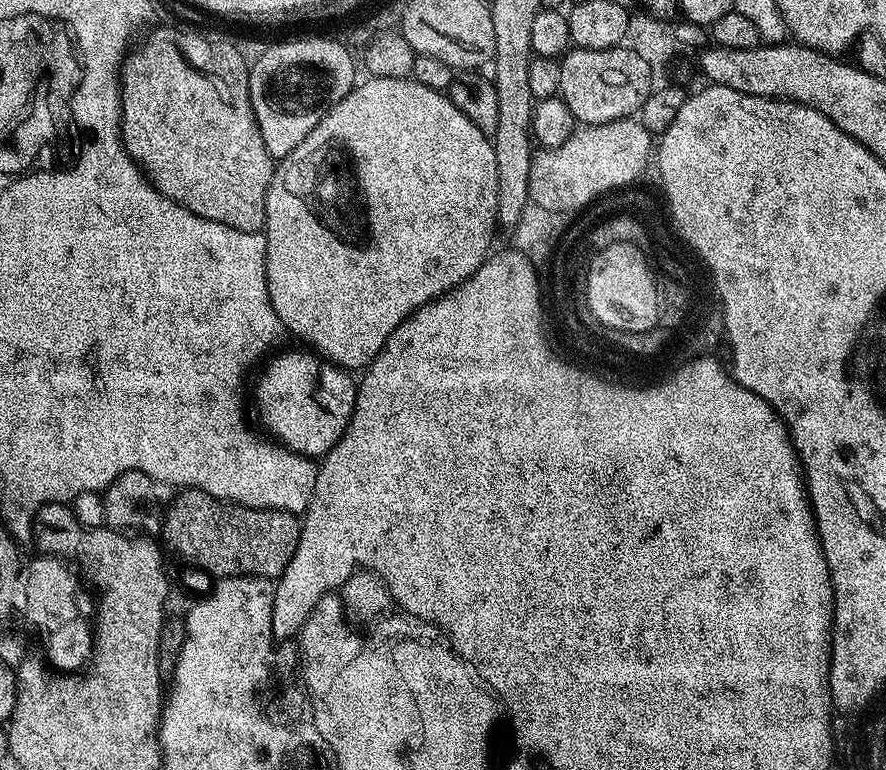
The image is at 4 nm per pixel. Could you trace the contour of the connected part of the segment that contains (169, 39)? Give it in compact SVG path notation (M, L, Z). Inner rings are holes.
M156 32L148 44L137 43L124 56L118 75L120 78L120 141L128 152L128 157L140 167L140 171L148 178L148 183L157 188L166 198L180 204L186 210L198 214L202 218L210 218L210 222L222 222L222 226L230 226L243 232L258 232L264 227L266 214L266 194L272 181L274 158L266 150L266 142L262 142L262 134L258 130L256 115L250 102L248 89L249 61L240 64L245 53L236 56L228 44L208 44L208 40L200 40L200 36L188 36L188 32Z

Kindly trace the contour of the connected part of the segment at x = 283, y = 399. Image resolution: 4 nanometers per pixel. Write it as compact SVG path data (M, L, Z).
M306 351L284 352L265 366L256 384L256 408L265 430L276 439L273 441L300 456L322 458L340 441L352 420L358 384L339 364Z

